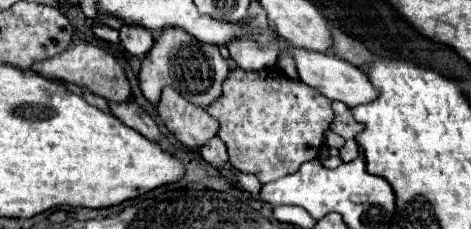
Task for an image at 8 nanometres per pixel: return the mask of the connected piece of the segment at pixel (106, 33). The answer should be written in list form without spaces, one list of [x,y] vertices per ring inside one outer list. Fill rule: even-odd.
[[[93,26],[93,32],[95,32],[95,36],[99,36],[101,40],[105,40],[105,42],[109,42],[109,44],[119,44],[119,32],[115,32],[113,28]]]

